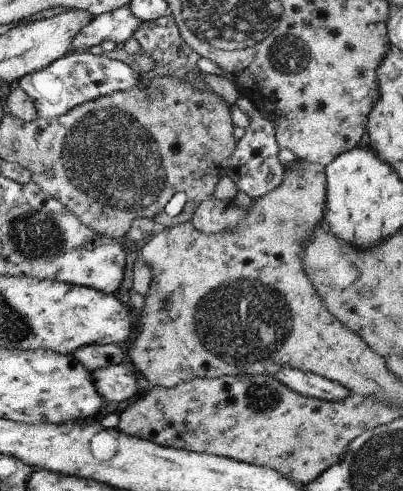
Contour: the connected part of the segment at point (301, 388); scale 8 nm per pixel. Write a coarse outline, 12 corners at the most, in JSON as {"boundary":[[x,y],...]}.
{"boundary":[[283,366],[273,376],[290,390],[339,402],[352,394],[313,372]]}

